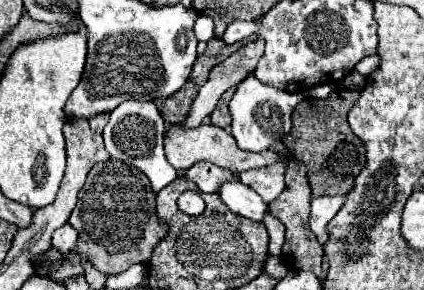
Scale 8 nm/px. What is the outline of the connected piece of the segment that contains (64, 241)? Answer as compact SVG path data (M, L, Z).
M67 223L65 226L57 228L53 237L55 237L52 238L53 246L57 246L61 252L69 252L69 250L75 246L75 242L77 242L77 230L73 230L73 228L69 226L69 223Z

